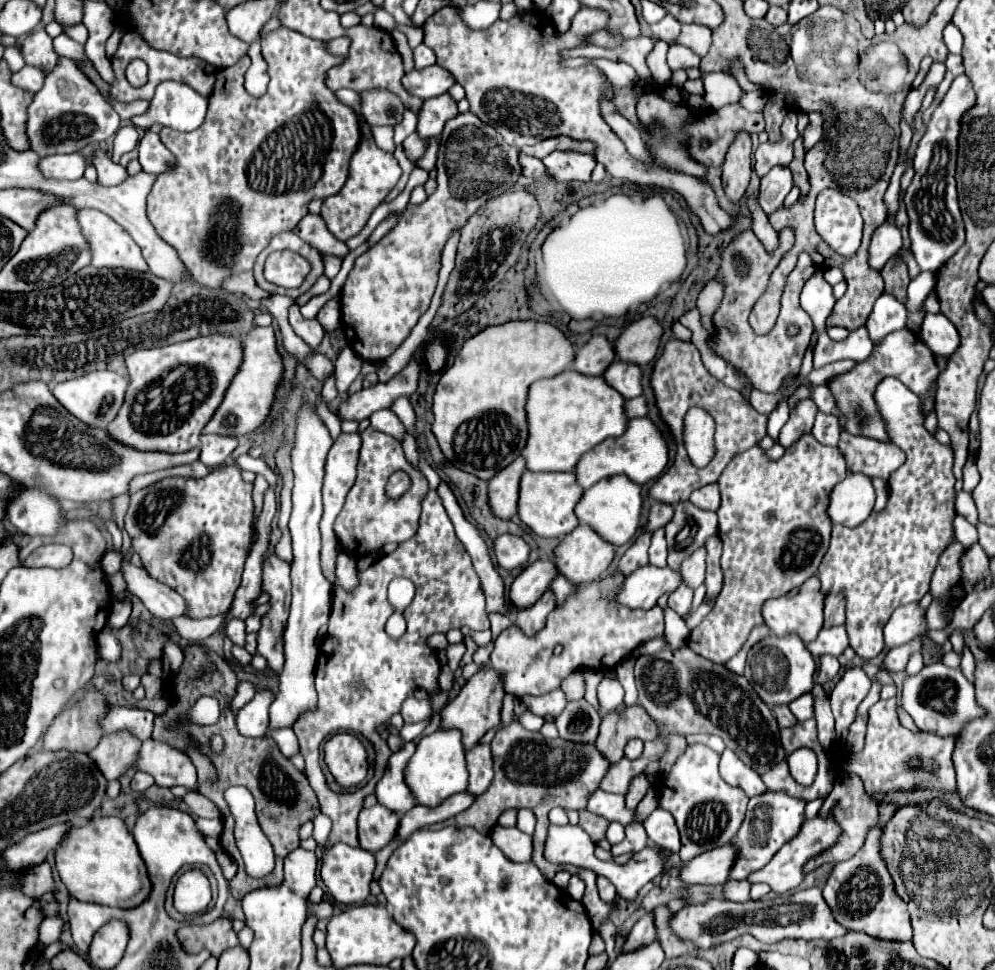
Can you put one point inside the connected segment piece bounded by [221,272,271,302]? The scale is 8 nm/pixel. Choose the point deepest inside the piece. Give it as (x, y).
(245, 284)

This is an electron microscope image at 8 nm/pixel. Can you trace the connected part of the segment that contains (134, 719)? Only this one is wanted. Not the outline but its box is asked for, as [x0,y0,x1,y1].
[99,704,155,740]

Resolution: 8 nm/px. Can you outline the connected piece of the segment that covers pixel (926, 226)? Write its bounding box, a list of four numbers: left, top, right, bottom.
[903,74,975,272]

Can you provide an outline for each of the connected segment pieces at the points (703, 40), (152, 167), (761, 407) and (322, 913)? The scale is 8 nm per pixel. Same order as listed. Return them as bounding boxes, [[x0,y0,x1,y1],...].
[[675,24,711,56],[139,132,175,174],[751,390,781,414],[307,900,333,920]]

